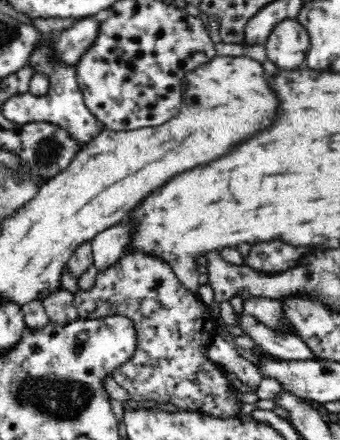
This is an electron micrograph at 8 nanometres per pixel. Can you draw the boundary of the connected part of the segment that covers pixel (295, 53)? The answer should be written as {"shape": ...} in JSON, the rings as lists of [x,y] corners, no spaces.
{"shape":[[[296,19],[278,23],[265,43],[266,59],[281,69],[297,69],[310,46],[307,30]]]}

